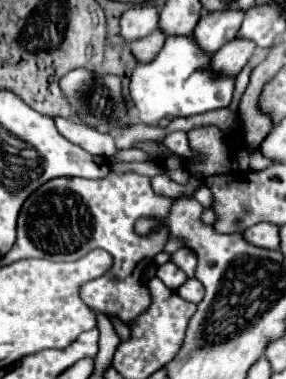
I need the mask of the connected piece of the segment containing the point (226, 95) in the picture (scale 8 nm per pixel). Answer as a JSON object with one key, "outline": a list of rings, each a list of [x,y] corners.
{"outline":[[[172,37],[166,39],[162,51],[156,55],[156,59],[148,65],[136,65],[130,77],[130,97],[134,101],[134,107],[138,109],[138,117],[146,125],[156,125],[162,117],[190,117],[196,113],[206,113],[218,107],[228,107],[234,91],[234,79],[228,77],[216,77],[208,73],[210,57],[204,55],[192,37]]]}

